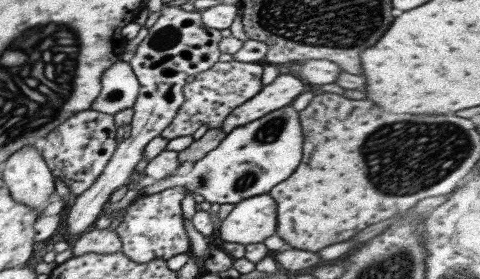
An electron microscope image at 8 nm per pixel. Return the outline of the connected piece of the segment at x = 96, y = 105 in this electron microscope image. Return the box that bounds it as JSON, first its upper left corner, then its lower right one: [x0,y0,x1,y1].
[90,60,138,115]

